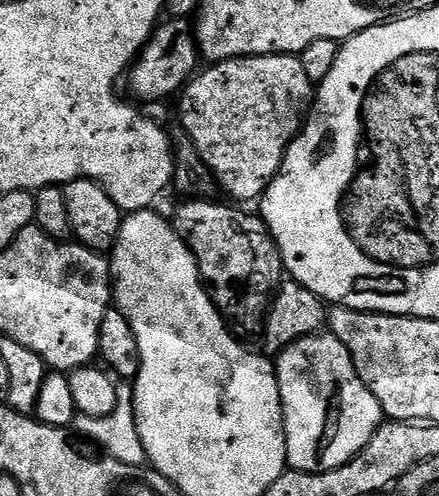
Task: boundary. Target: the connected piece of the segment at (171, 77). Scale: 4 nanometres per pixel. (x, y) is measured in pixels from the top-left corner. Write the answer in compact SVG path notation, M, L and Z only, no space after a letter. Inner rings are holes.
M167 19L155 27L137 60L128 72L130 80L129 95L138 100L166 100L169 96L177 97L186 85L194 79L200 68L200 53L195 29L189 19ZM134 96L135 97L134 97ZM138 99L138 100L137 100Z

